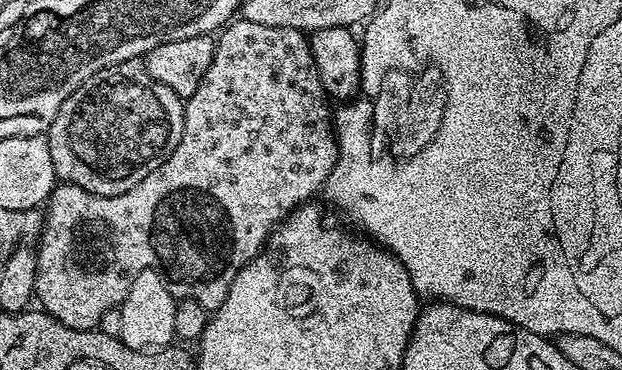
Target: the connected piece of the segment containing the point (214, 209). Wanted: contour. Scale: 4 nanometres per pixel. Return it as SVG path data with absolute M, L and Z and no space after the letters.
M243 19L233 20L223 26L216 41L214 59L210 67L206 67L206 75L202 83L198 83L198 91L194 91L194 95L190 95L184 101L182 139L178 147L174 147L172 154L158 167L154 167L154 171L150 171L150 175L146 175L142 183L134 183L134 187L130 187L130 191L122 195L103 197L82 191L76 193L76 197L72 197L72 213L68 213L68 237L72 237L72 245L68 245L68 277L60 273L60 281L52 285L52 289L60 289L60 293L52 293L52 309L48 312L49 315L58 319L60 323L66 323L66 327L95 329L99 326L100 317L124 302L130 291L130 283L134 283L134 279L143 269L159 269L173 297L192 299L207 311L215 311L226 299L230 283L234 283L238 271L246 267L246 263L253 261L260 250L268 244L272 230L288 214L305 204L311 198L308 197L311 193L319 194L328 182L330 171L334 171L334 163L340 158L340 148L336 142L332 113L328 110L328 104L330 98L319 81L312 46L309 38L301 30L290 27L262 27L262 23L250 23Z

